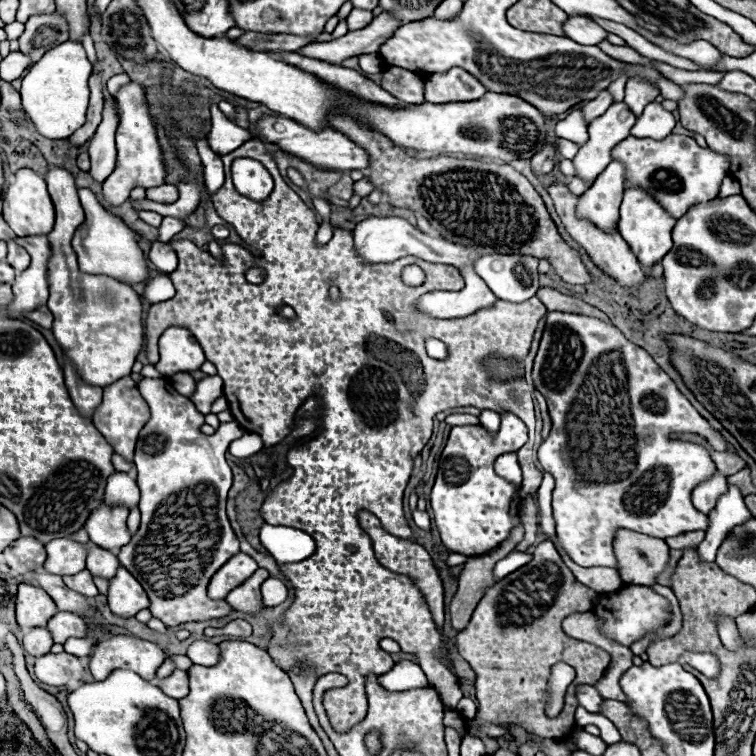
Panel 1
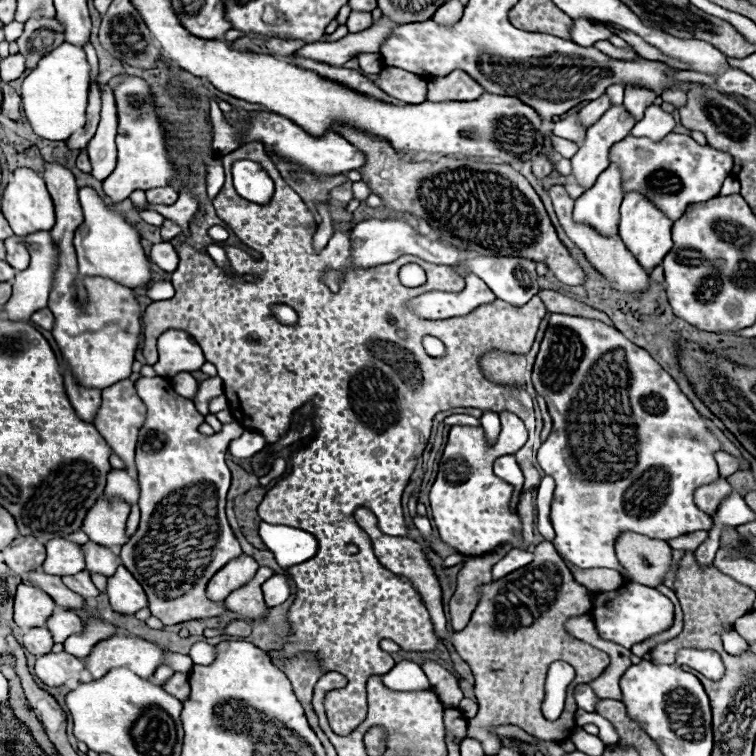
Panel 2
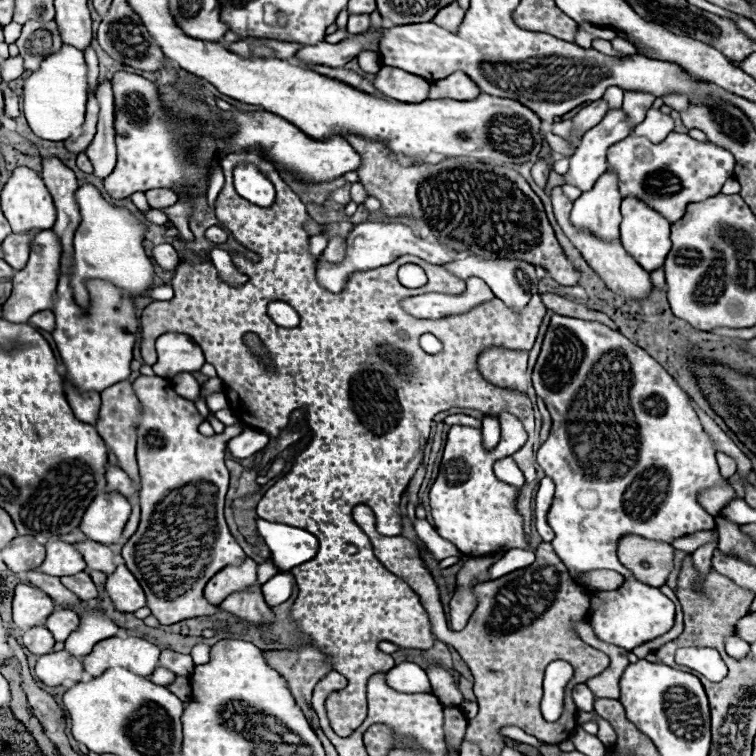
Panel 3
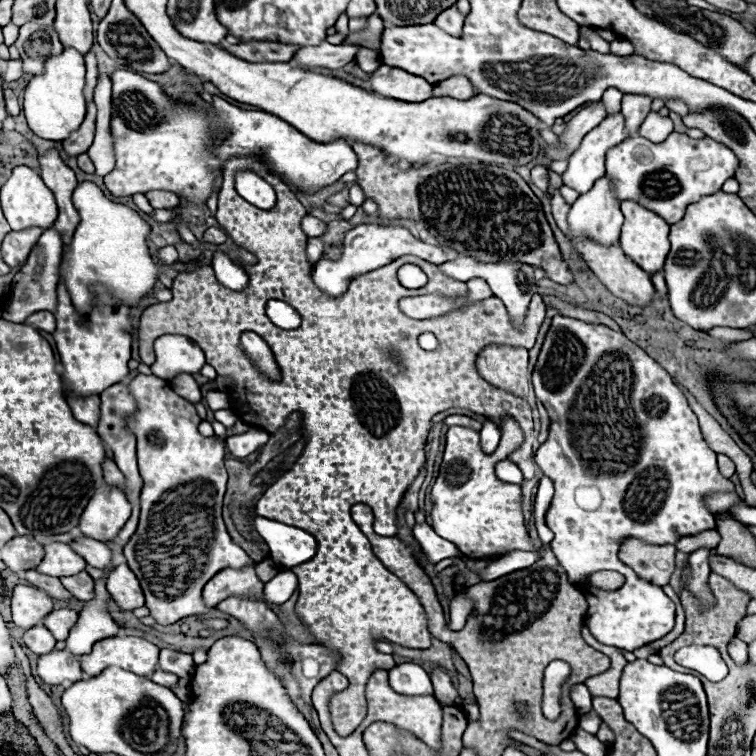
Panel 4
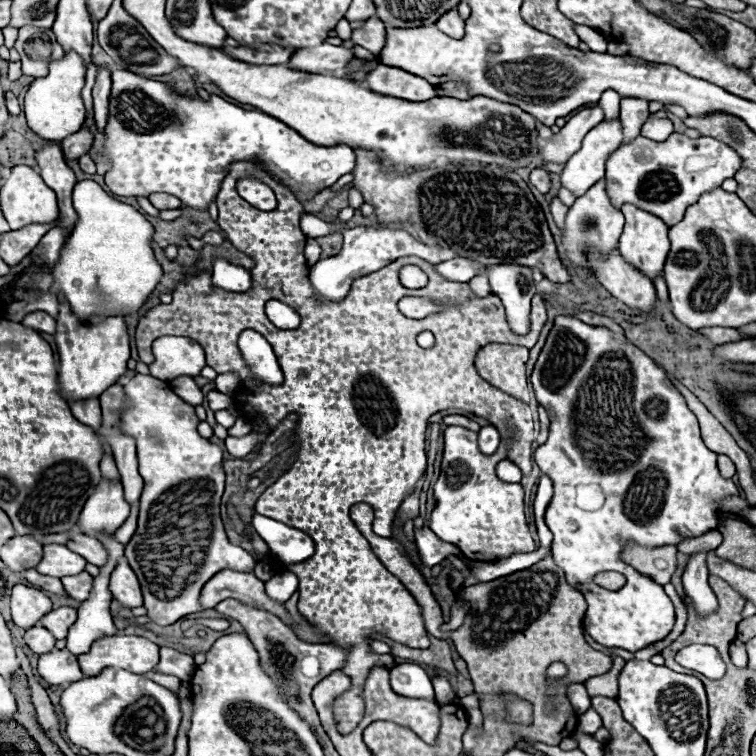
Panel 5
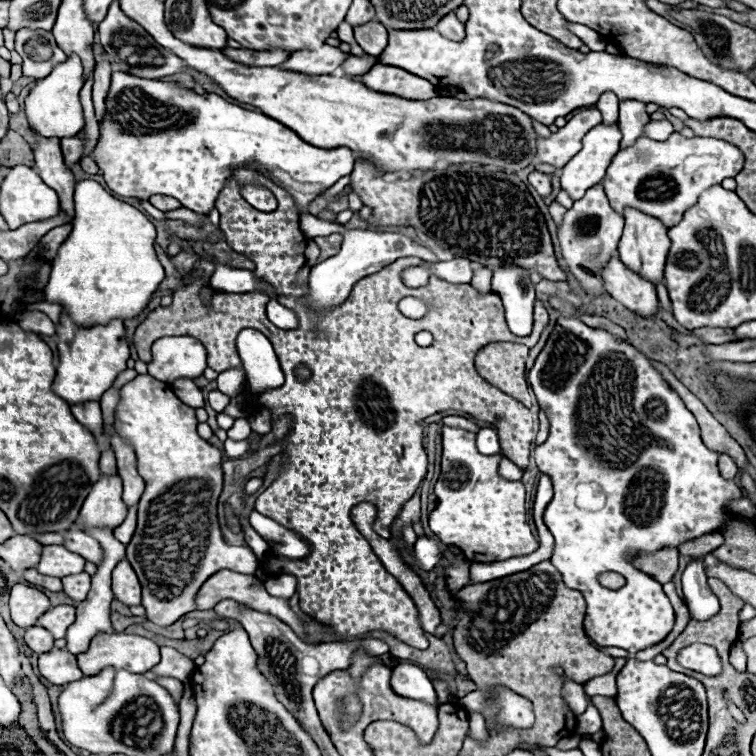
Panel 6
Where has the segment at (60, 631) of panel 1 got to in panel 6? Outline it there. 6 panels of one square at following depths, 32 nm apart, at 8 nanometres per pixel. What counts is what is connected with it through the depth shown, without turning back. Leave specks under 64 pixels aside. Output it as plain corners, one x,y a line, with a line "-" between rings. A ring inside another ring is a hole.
54,606
44,616
40,616
38,624
52,632
54,638
64,638
70,624
74,624
76,608
74,606

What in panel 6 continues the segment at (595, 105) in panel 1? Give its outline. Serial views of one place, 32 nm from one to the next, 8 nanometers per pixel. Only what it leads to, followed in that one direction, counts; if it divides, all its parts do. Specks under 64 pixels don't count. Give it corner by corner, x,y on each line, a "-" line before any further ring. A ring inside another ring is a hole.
596,108
578,112
550,138
538,138
538,160
562,168
580,150
580,140
584,138
584,134
600,122
602,116

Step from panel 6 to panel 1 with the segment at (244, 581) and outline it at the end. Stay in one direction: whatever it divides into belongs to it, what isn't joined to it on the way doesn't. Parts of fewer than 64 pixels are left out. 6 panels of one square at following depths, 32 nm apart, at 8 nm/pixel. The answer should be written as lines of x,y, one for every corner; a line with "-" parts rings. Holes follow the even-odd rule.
238,552
232,556
232,560
228,560
228,564
224,564
224,568
216,572
216,576
212,576
208,584
208,596
214,600
224,598
232,588
240,586
248,576
252,576
256,568
258,564
248,554

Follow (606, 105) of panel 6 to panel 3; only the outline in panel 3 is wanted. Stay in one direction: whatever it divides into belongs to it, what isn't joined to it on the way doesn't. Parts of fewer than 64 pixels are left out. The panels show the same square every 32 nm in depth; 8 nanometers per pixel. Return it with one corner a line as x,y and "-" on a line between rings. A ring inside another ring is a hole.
612,86
612,88
608,88
608,90
606,90
604,98
608,100
608,106
610,106
610,108
620,108
622,94
624,94
624,90
622,90
622,88
616,88
616,86

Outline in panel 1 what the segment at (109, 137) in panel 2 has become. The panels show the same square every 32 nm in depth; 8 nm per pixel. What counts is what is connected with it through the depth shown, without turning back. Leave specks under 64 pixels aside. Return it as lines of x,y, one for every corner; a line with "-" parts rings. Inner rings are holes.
106,92
104,98
104,112
102,112
102,122
96,130
94,140
90,142
90,162
92,168
88,170
88,174
94,178
94,182
102,184
106,180
106,176
116,168
116,146
114,146
114,134
116,134
116,114
112,110
112,96

